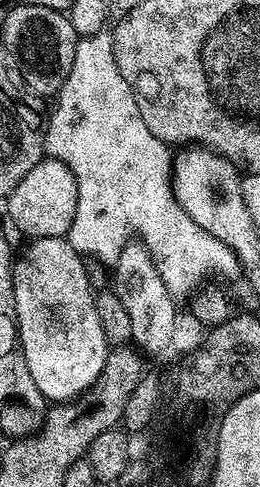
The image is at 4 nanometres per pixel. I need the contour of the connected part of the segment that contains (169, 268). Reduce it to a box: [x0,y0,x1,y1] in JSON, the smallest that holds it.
[45,33,239,296]

